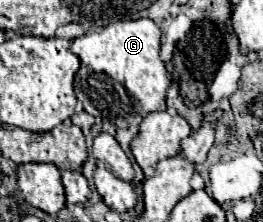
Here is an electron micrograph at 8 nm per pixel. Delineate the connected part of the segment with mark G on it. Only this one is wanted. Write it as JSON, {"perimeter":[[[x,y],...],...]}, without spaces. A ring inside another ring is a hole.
{"perimeter":[[[152,19],[116,21],[102,31],[88,31],[72,41],[70,51],[80,59],[74,93],[86,113],[108,119],[118,127],[130,127],[140,125],[148,113],[166,109],[164,93],[170,79],[160,59],[160,29]]]}

